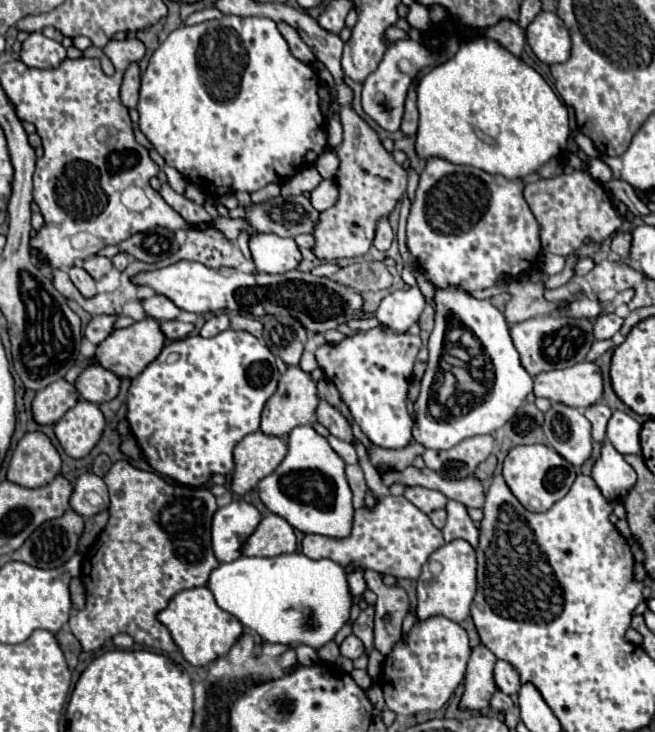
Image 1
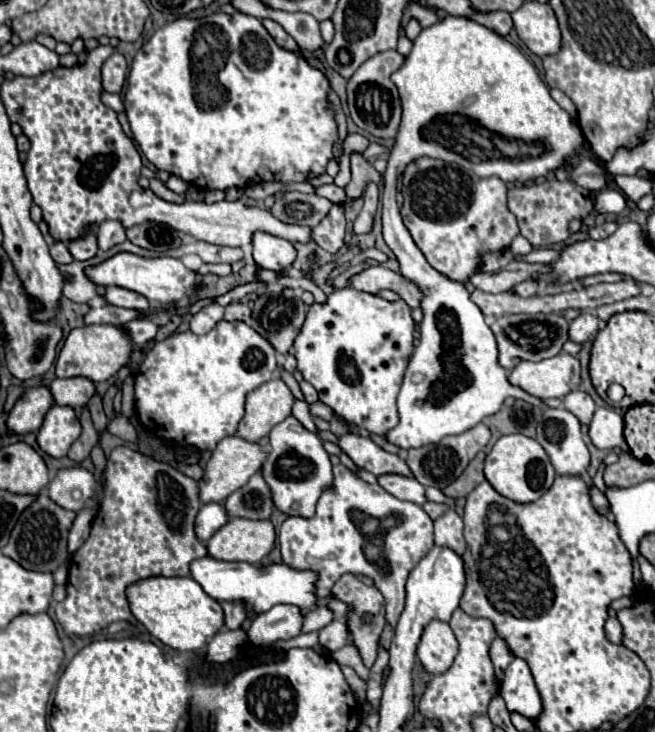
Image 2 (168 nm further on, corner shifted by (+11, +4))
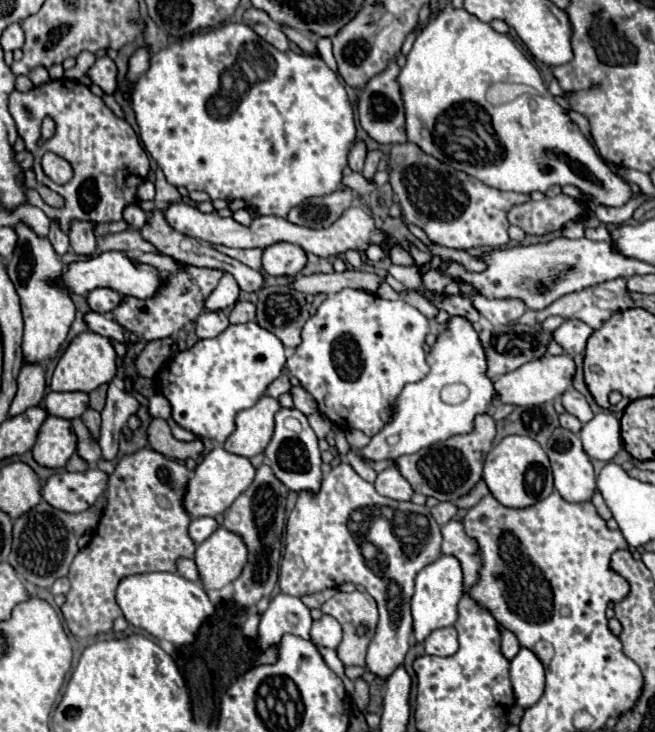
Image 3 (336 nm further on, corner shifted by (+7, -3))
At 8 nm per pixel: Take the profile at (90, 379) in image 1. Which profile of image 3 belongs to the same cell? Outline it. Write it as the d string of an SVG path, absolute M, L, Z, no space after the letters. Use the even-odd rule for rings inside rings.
M50 392L46 396L46 412L64 420L72 420L84 414L88 408L88 394L84 392Z

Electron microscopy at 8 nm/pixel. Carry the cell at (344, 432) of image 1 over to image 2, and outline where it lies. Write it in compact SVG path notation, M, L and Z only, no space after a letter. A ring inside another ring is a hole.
M346 433L338 439L340 449L360 467L366 469L370 473L374 473L376 477L386 475L386 473L396 473L402 477L412 477L410 467L406 465L406 461L402 461L398 455L384 451L382 447L378 447L372 439L364 439L360 435L354 433Z

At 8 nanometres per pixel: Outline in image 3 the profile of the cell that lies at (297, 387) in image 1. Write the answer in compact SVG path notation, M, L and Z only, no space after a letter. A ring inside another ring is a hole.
M262 396L252 408L236 416L236 430L226 438L224 448L230 454L252 458L268 446L274 428L274 414L280 410L276 398Z

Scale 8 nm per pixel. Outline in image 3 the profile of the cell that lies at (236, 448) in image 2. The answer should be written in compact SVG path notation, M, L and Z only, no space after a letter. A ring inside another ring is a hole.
M218 446L218 448L210 450L196 464L196 468L186 484L186 494L184 494L182 506L190 518L198 518L198 516L212 516L214 518L214 516L222 514L248 488L248 484L254 480L254 474L256 474L256 470L248 458L230 454L222 446Z

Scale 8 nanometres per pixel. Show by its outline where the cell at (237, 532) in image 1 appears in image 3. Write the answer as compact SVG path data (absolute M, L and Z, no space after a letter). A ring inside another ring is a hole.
M194 518L194 520L190 522L190 526L188 526L188 534L190 534L190 538L192 538L196 544L200 544L200 542L204 542L216 528L218 528L218 524L216 524L214 518Z

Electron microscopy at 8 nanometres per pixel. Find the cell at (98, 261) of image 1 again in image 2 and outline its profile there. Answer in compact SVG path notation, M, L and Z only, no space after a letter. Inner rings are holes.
M86 233L82 239L76 239L76 241L70 241L68 243L68 249L72 253L72 257L76 261L88 261L96 255L98 251L98 245L96 245L96 235L94 233Z

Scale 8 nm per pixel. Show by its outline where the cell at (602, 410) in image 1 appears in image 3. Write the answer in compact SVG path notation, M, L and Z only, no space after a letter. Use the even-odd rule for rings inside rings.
M568 388L562 394L562 406L566 408L568 414L576 416L582 424L586 424L588 420L592 420L592 416L594 416L592 410L590 410L590 406L588 406L588 402L586 402L586 398L578 390L574 390L574 388Z

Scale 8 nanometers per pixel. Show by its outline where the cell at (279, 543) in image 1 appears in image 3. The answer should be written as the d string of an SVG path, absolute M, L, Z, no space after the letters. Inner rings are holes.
M218 528L210 538L198 544L194 552L200 586L208 592L234 582L246 564L246 556L248 550L244 548L240 536L228 532L226 528Z

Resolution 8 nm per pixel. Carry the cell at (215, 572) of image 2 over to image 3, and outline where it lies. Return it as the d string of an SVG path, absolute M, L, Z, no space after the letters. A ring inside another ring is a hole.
M178 558L176 560L176 568L178 568L178 574L180 576L184 576L184 578L188 578L188 580L192 580L192 582L198 582L198 572L196 572L196 564L194 564L194 560L190 560L190 558Z

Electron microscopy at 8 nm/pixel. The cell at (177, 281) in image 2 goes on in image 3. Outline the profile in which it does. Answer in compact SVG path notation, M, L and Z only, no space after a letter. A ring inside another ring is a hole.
M102 252L98 256L90 256L86 260L72 262L64 268L60 280L62 280L64 288L74 294L86 294L94 288L112 288L120 294L128 294L128 296L136 296L136 298L154 296L156 288L160 286L160 274L156 268L136 264L136 260L124 252Z

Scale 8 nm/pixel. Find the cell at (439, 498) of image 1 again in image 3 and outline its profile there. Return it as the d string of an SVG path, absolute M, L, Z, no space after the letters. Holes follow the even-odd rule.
M386 468L378 474L376 482L376 492L386 496L386 498L392 498L392 500L410 500L414 490L412 486L400 476L400 472L396 472L396 468Z

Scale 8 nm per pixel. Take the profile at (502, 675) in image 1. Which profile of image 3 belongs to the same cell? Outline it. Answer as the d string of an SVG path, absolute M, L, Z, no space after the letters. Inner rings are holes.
M502 630L502 652L504 652L504 656L506 656L508 660L512 660L512 656L516 656L518 650L520 650L518 638L516 638L512 632Z

